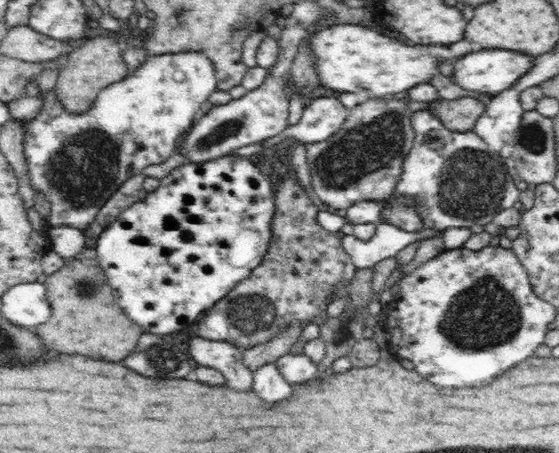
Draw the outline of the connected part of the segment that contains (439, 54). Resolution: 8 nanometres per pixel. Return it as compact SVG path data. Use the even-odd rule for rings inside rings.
M335 24L315 32L308 39L313 49L315 73L323 87L341 93L357 93L366 97L383 98L386 95L405 93L408 89L429 81L437 73L439 61L463 59L465 55L477 52L480 45L459 41L451 45L403 45L397 39L385 37L363 25ZM369 91L369 93L361 93Z

